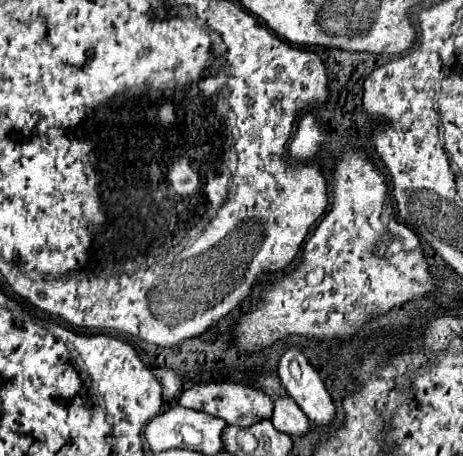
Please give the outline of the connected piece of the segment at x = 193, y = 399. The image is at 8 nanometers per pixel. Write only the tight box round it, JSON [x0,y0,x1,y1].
[179,378,273,428]

